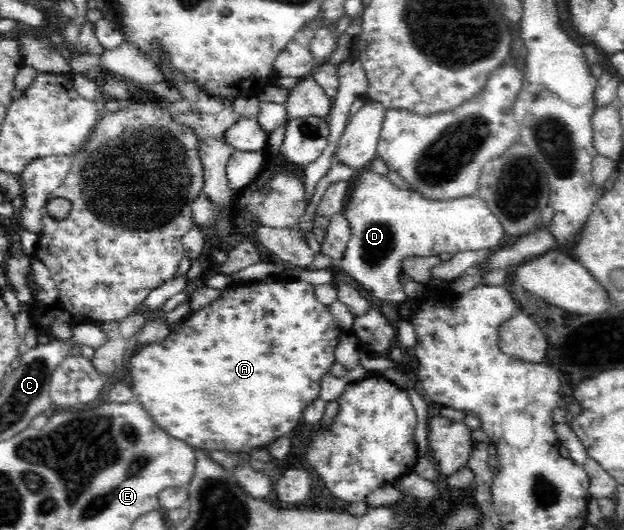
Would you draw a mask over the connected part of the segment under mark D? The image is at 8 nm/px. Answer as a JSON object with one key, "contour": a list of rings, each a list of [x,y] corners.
{"contour":[[[369,168],[357,174],[344,215],[349,222],[350,239],[339,265],[371,296],[398,306],[409,299],[399,281],[403,260],[443,252],[497,249],[505,233],[479,193],[455,200],[431,200],[407,185],[396,187],[385,175]]]}

